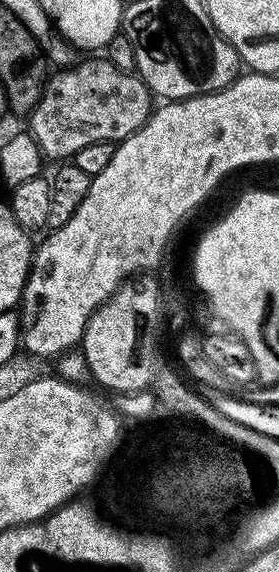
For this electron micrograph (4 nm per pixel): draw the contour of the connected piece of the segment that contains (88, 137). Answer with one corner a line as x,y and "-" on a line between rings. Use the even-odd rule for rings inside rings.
107,59
84,61
61,68
47,78
42,95
32,112
27,114
27,132
38,143
45,158
56,160
75,158
82,147
90,143
119,143
138,131
154,112
154,94
135,72
127,73

